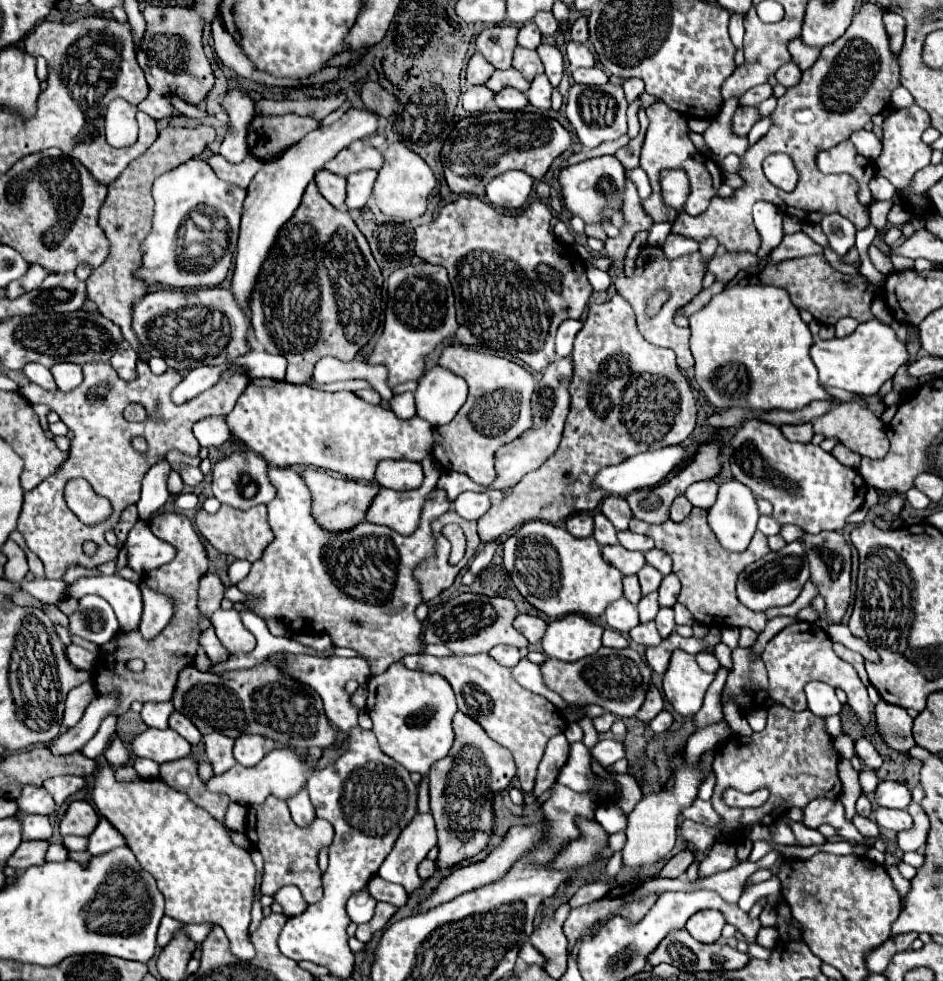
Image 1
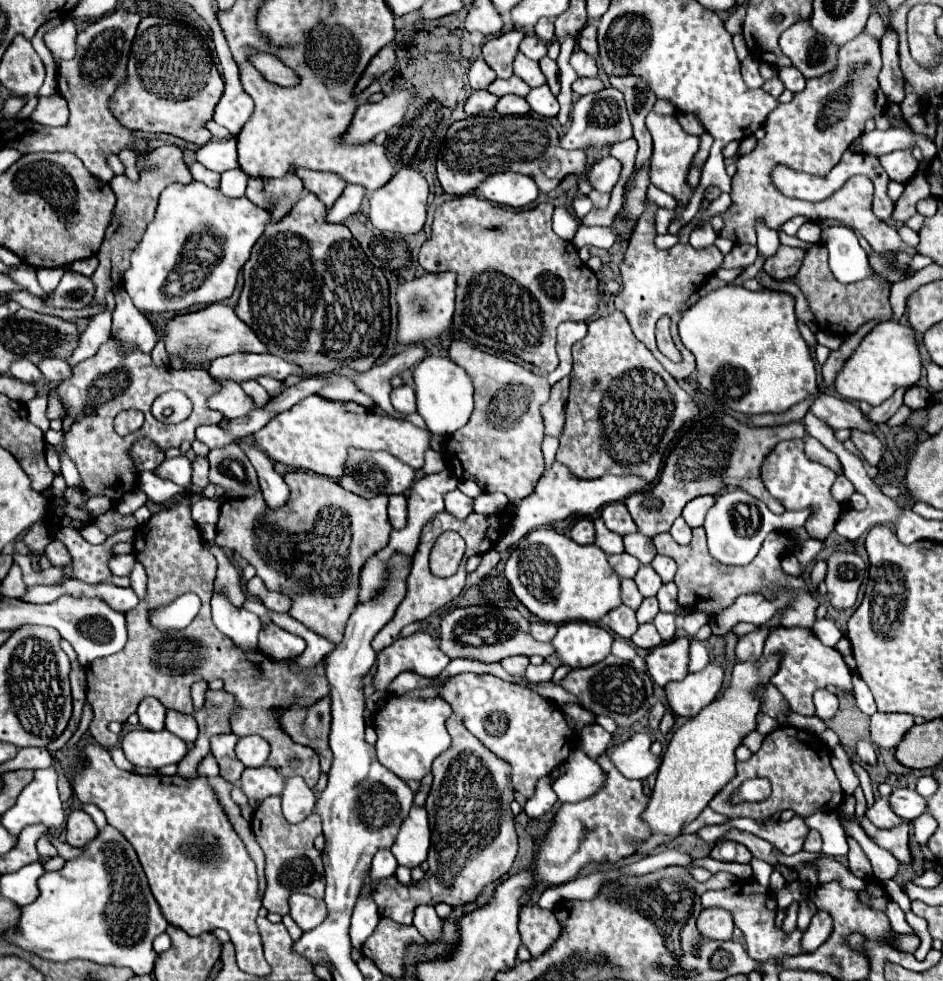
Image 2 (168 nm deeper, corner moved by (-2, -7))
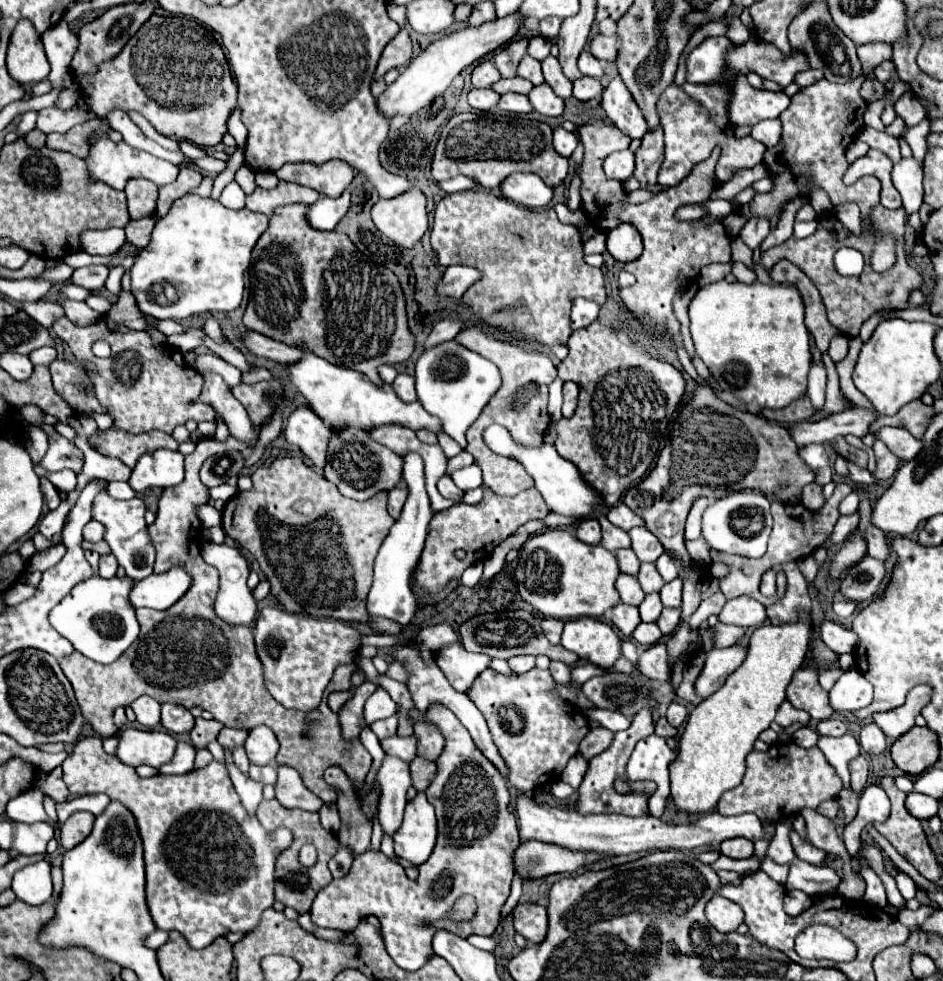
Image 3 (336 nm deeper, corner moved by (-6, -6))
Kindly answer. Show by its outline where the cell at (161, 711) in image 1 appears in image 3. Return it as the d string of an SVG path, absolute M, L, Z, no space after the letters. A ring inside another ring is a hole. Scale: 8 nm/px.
M139 697L131 703L131 709L137 715L137 723L141 723L147 729L155 729L161 723L161 705L153 697Z

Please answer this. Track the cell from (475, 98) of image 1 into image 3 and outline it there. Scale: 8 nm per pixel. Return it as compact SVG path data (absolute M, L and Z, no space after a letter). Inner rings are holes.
M471 89L469 91L469 105L477 111L489 111L493 107L497 107L499 103L499 93L495 93L493 89Z

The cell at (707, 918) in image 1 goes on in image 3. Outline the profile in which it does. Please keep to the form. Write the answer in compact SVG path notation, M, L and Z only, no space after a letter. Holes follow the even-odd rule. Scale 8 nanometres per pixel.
M717 893L707 903L705 913L707 913L707 919L711 921L711 925L717 927L717 931L721 931L721 933L735 931L743 923L741 907L737 903L733 903L731 899L725 899Z

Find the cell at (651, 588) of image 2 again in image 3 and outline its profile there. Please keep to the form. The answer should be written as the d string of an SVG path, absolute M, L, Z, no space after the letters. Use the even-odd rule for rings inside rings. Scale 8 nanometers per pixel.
M641 563L641 569L637 573L637 579L643 587L645 593L655 593L655 591L661 591L661 587L665 585L663 577L659 575L655 563Z

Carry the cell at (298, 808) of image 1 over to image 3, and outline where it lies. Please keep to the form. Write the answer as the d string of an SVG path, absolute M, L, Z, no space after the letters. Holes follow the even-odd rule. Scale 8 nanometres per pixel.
M277 767L277 783L275 783L275 799L287 807L299 807L305 811L319 811L323 801L317 799L309 789L305 789L301 775L291 767Z

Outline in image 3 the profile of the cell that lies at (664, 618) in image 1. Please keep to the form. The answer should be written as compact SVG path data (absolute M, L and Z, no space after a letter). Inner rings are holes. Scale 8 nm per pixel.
M663 609L661 617L657 619L659 629L663 631L663 635L671 635L681 623L681 611L679 609Z

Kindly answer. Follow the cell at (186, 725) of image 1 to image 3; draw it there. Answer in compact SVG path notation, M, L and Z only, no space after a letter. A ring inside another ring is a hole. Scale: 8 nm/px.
M163 703L161 705L161 725L169 733L181 735L181 733L189 733L193 729L195 719L193 719L193 715L185 707Z

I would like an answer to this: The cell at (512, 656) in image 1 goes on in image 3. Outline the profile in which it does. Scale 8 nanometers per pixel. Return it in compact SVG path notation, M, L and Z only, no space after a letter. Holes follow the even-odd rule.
M525 655L525 657L513 657L509 659L509 667L515 673L527 673L529 669L535 667L535 657L533 655Z

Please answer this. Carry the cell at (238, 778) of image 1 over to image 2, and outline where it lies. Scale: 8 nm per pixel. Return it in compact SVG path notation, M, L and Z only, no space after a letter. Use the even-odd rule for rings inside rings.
M271 766L245 768L239 780L239 788L247 798L265 800L269 796L281 796L285 788L285 778Z

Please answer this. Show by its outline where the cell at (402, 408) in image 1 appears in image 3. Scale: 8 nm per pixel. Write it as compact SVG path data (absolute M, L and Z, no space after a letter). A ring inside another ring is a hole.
M405 373L397 375L397 379L393 381L393 389L395 389L395 393L399 395L399 399L405 401L405 403L411 403L411 401L417 399L415 379L413 379L411 375L405 375Z

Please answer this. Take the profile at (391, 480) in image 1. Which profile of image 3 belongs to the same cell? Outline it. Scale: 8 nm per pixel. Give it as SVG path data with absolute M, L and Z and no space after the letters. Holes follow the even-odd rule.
M341 429L333 439L329 441L329 453L327 453L327 463L325 463L325 479L337 485L341 495L355 499L355 501L365 501L379 493L381 489L389 491L401 481L401 469L403 469L403 459L389 451L385 445L369 439L369 431L363 429Z

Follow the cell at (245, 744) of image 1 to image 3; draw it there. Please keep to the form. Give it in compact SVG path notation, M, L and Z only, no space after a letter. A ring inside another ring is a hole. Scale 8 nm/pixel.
M259 725L249 731L245 749L247 749L247 757L251 763L269 765L269 763L273 763L277 751L279 751L279 743L267 725Z

